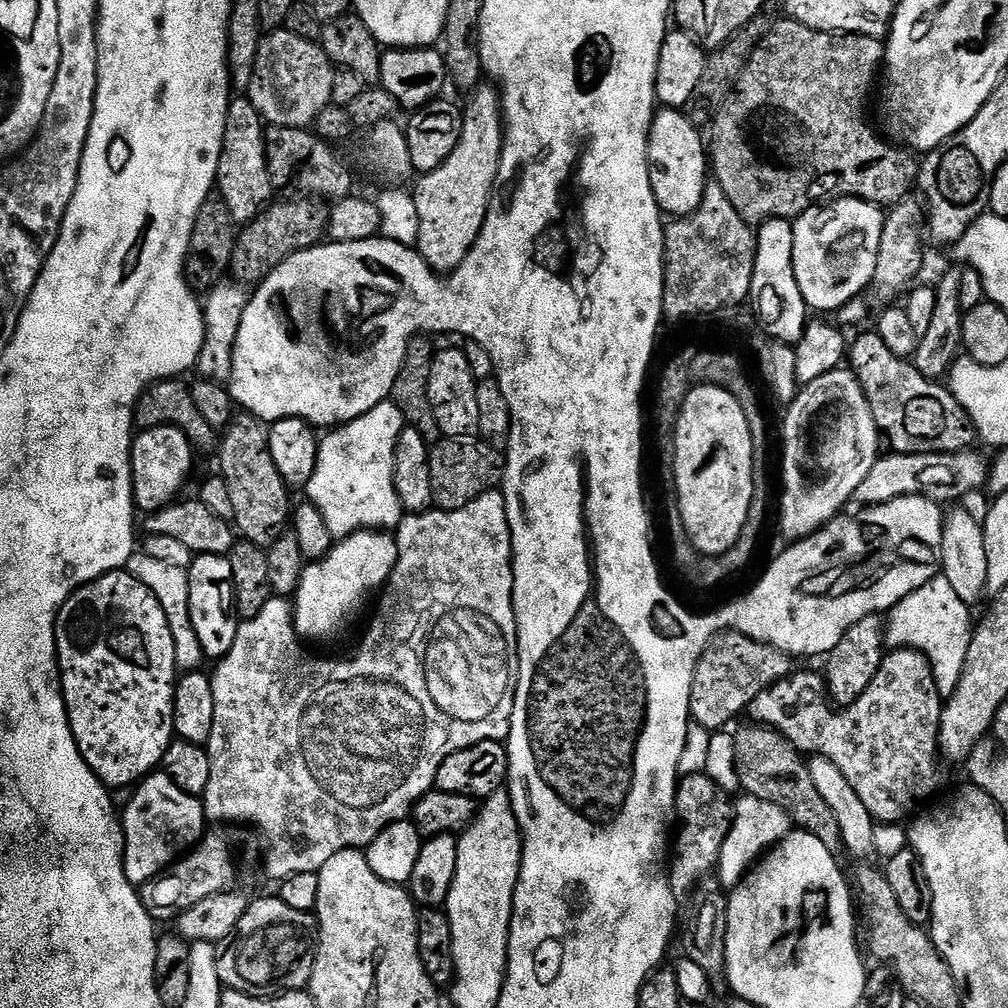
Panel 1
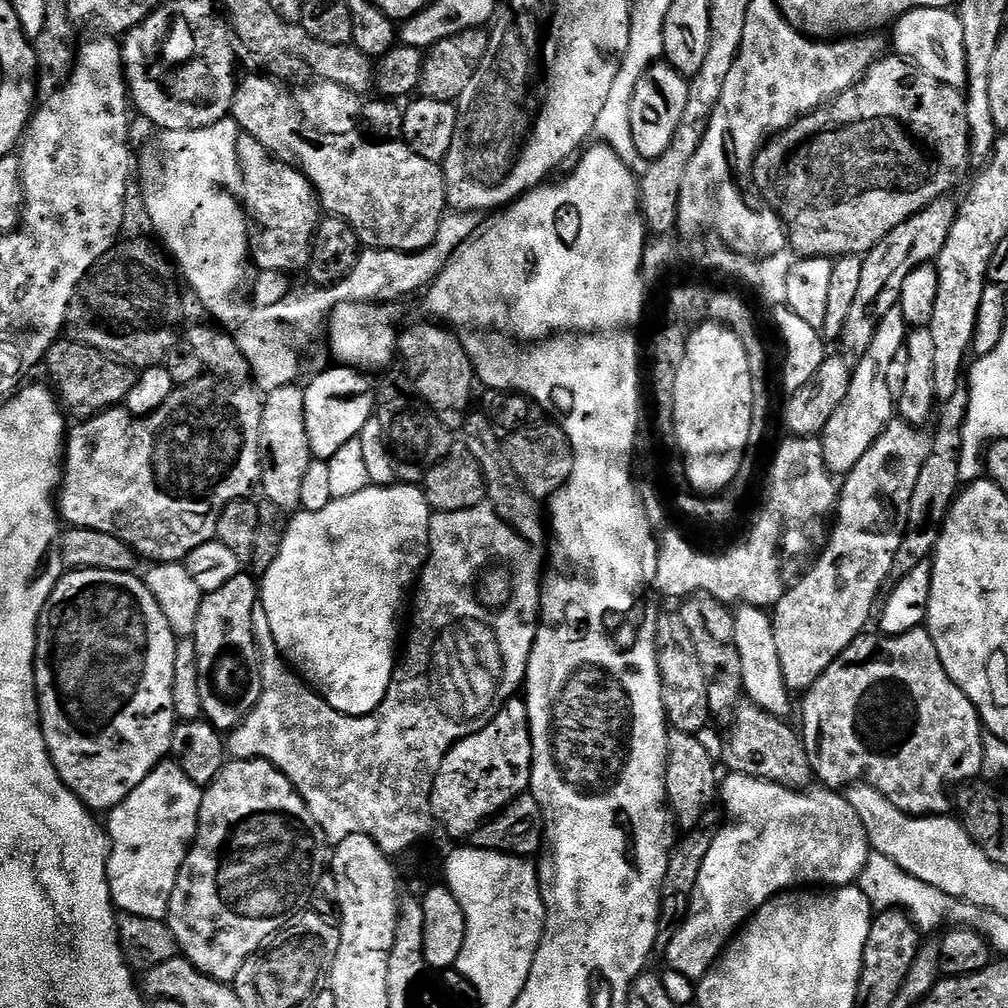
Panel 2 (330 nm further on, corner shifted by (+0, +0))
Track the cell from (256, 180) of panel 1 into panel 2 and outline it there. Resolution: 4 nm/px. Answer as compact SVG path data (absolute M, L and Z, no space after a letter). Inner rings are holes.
M242 134L238 138L238 162L244 179L242 203L251 223L260 227L250 248L250 260L260 272L291 269L291 264L303 265L309 259L316 235L318 196L307 176L291 163L283 164L268 153L265 141Z

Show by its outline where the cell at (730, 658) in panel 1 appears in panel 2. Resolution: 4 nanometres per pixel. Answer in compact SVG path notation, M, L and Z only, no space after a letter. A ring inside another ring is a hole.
M672 614L659 621L658 651L660 654L660 677L662 678L662 692L664 694L664 712L668 716L668 723L675 731L684 732L687 736L709 727L710 713L708 710L708 687L706 674L702 662L698 662L698 650L694 650L694 638L690 638L690 630L681 622L679 615Z

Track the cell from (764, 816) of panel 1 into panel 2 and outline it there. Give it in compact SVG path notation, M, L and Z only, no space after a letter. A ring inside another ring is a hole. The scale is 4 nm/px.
M737 772L725 775L725 777L725 780L723 777L722 783L718 788L718 800L721 805L724 803L724 812L728 815L728 821L720 829L715 829L712 841L710 842L710 850L706 850L706 858L702 862L702 870L698 873L698 886L694 886L694 890L692 891L692 905L688 911L688 917L684 919L682 926L676 932L672 933L672 941L666 953L666 959L668 959L668 963L666 963L667 967L677 971L678 974L684 975L685 978L693 982L698 982L716 965L717 960L719 960L736 933L743 929L744 925L752 919L752 915L766 901L772 899L773 896L780 895L782 892L796 890L801 886L827 886L829 889L833 889L855 885L859 881L862 870L866 866L870 855L868 835L858 818L858 814L854 810L854 806L850 806L847 795L841 794L836 790L829 790L823 786L816 786L811 790L787 788L769 780L750 778Z

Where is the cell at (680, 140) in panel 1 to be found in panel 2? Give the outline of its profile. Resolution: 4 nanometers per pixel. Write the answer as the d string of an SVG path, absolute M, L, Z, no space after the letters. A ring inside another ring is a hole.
M667 62L651 64L637 77L628 103L637 157L645 161L653 160L658 154L662 154L662 150L666 150L666 146L670 146L670 138L674 138L674 130L678 130L678 121L686 111L687 93L688 80Z

